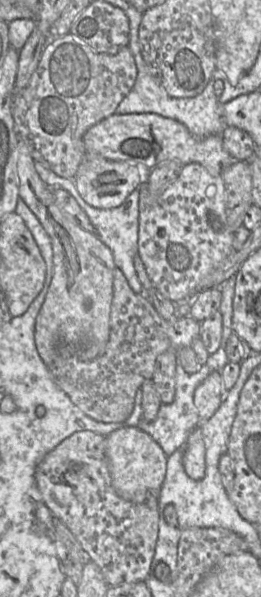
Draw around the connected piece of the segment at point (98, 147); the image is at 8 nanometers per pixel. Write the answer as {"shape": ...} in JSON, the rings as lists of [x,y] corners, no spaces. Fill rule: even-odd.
{"shape":[[[115,113],[89,128],[83,141],[87,154],[97,154],[108,160],[127,162],[149,169],[174,160],[183,165],[199,163],[211,174],[221,176],[224,169],[237,161],[223,148],[220,135],[198,138],[179,121],[154,113]]]}

